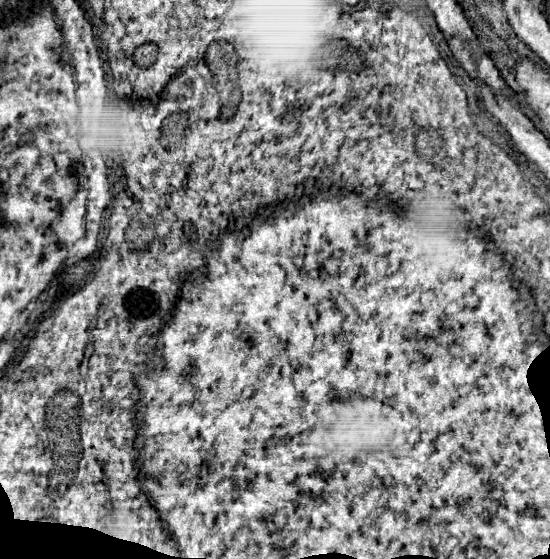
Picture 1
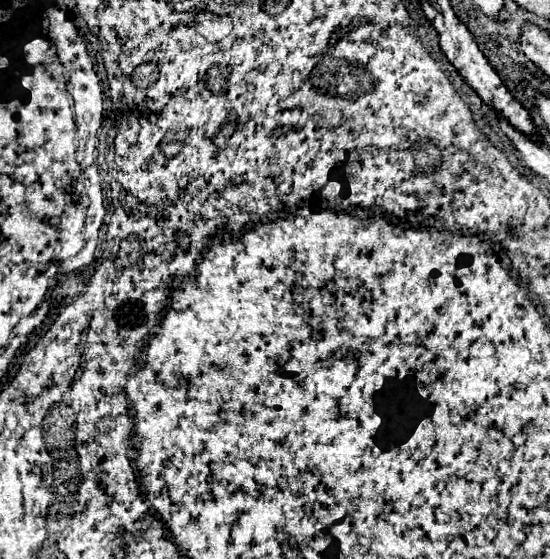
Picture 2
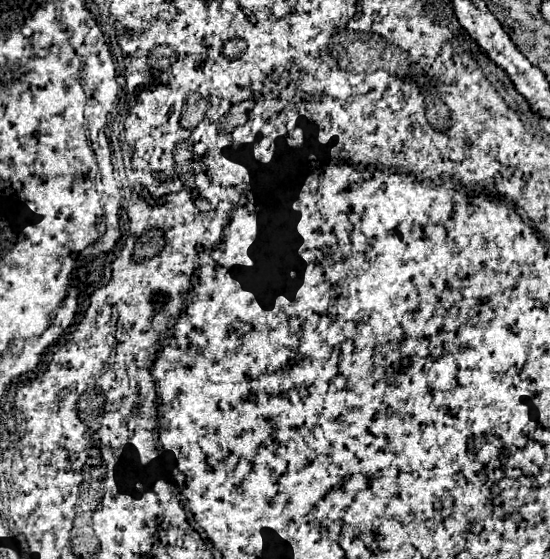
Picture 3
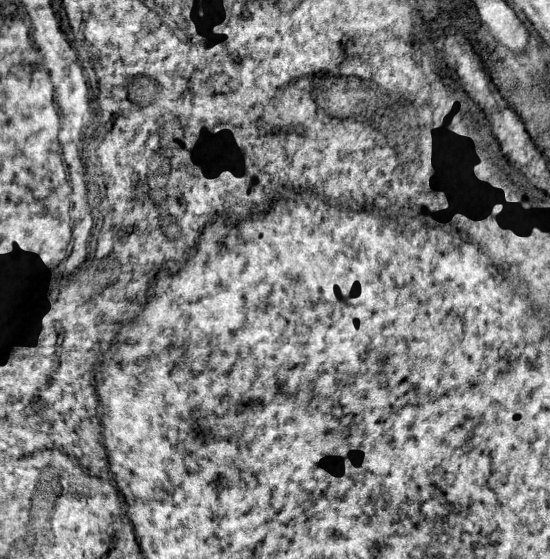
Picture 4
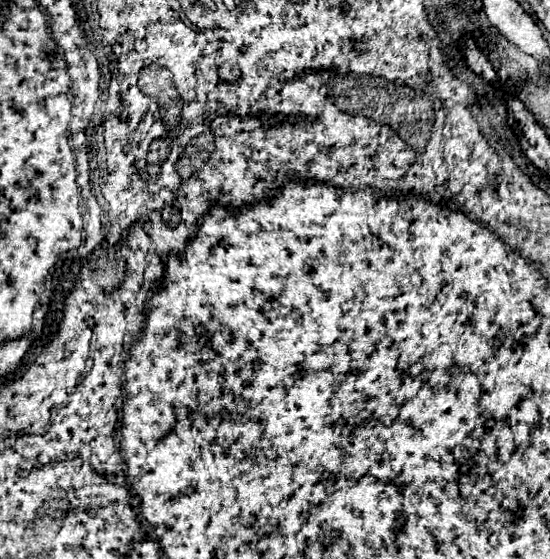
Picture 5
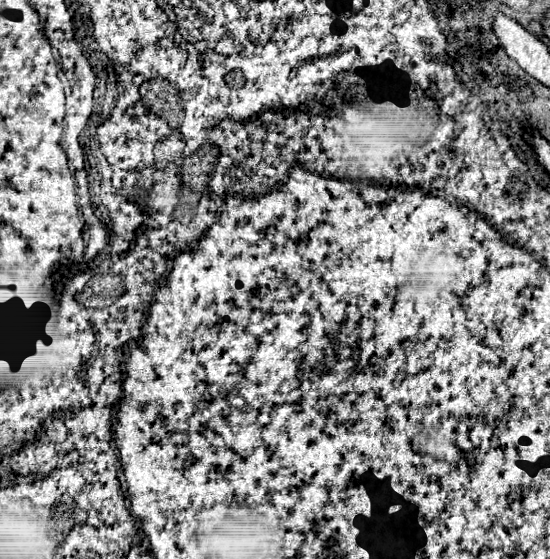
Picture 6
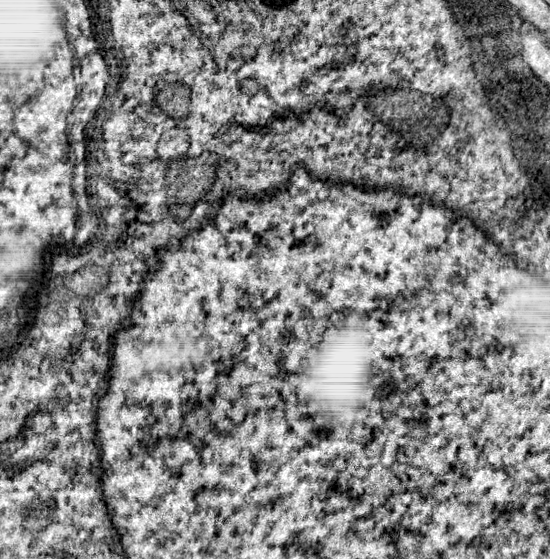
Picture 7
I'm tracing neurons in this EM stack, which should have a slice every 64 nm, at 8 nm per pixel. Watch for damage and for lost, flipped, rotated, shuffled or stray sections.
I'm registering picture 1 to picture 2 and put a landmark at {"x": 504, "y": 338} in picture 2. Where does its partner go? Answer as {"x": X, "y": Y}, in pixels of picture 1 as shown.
{"x": 495, "y": 320}

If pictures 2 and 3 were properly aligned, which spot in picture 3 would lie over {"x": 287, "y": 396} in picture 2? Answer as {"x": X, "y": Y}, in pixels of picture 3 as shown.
{"x": 311, "y": 370}

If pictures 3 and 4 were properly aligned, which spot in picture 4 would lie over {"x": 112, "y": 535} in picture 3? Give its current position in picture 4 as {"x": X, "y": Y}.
{"x": 67, "y": 533}

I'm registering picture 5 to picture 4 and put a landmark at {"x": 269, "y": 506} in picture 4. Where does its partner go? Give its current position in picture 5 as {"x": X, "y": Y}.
{"x": 291, "y": 482}

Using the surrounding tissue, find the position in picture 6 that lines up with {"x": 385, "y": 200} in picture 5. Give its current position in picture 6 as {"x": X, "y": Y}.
{"x": 387, "y": 199}

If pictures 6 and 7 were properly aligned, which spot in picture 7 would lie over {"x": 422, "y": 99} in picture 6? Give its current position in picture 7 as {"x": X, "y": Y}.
{"x": 432, "y": 108}

